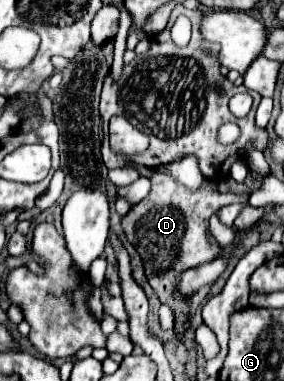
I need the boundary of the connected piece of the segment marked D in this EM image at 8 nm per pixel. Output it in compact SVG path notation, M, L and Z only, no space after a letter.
M154 171L150 179L152 179L150 193L128 211L128 215L122 219L122 227L126 239L134 245L134 249L142 257L148 283L158 295L160 303L172 309L176 329L186 331L190 327L188 319L190 299L182 299L182 295L178 295L178 275L182 275L182 271L186 269L200 267L202 263L208 263L218 257L220 249L210 239L208 219L220 207L236 203L236 195L218 193L217 183L208 179L204 180L204 187L200 191L190 191L158 171Z

